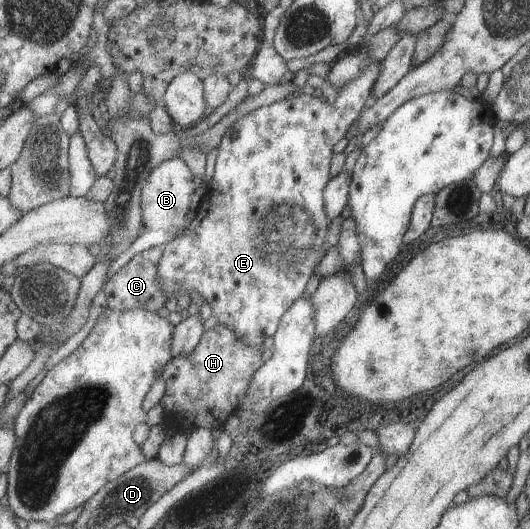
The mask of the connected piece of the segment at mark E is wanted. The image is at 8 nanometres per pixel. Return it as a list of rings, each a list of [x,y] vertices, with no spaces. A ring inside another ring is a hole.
[[[372,60],[360,73],[357,78],[350,80],[340,91],[338,98],[328,104],[323,99],[316,96],[309,96],[302,92],[300,96],[287,97],[272,105],[261,107],[259,110],[244,116],[241,120],[234,122],[230,128],[225,131],[224,137],[218,147],[218,157],[216,160],[216,171],[212,181],[207,186],[207,192],[200,200],[200,204],[194,211],[192,223],[188,226],[187,232],[180,237],[172,237],[163,245],[163,259],[159,263],[158,278],[163,290],[167,293],[167,298],[176,298],[178,292],[184,290],[189,296],[196,291],[202,296],[204,301],[208,301],[212,308],[212,314],[216,317],[220,325],[229,327],[238,339],[246,342],[252,347],[263,346],[266,338],[275,336],[280,328],[283,316],[292,307],[292,302],[302,297],[302,292],[306,288],[306,282],[314,274],[316,264],[322,260],[322,256],[328,250],[326,244],[326,230],[330,224],[330,218],[326,214],[326,204],[324,202],[323,192],[330,180],[330,158],[332,158],[332,146],[346,136],[350,124],[360,116],[368,97],[373,92],[376,80],[379,79],[382,71],[381,62]]]

